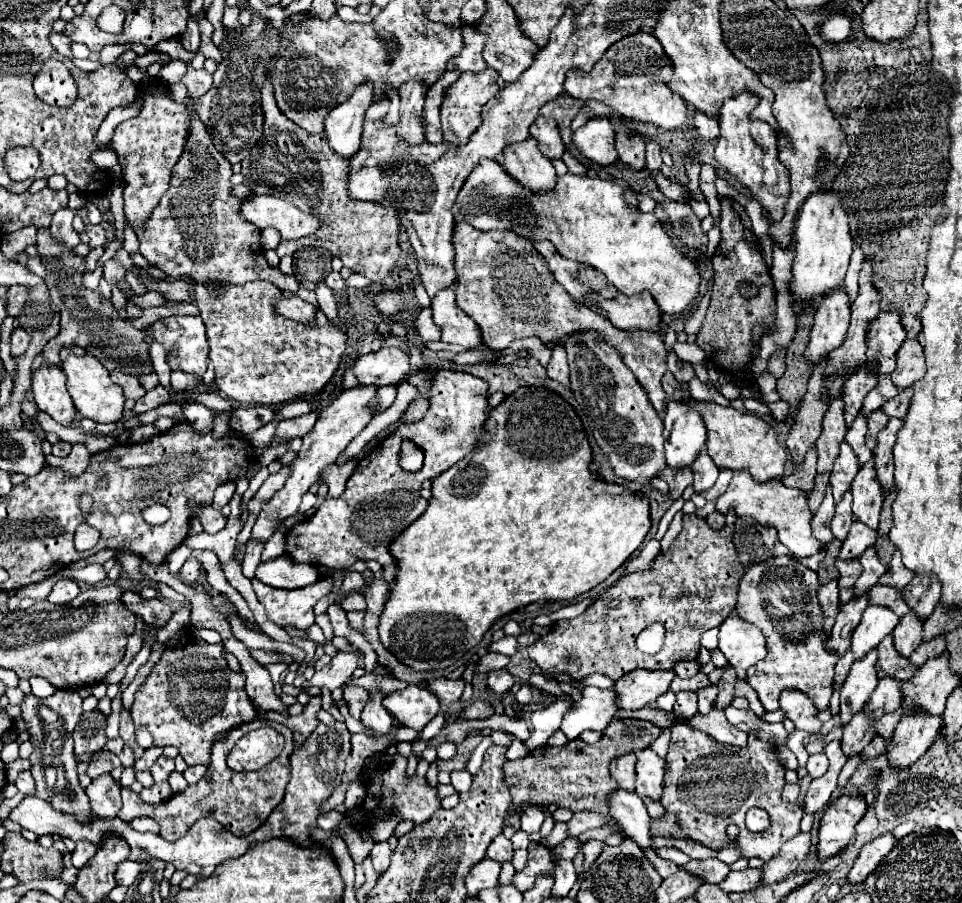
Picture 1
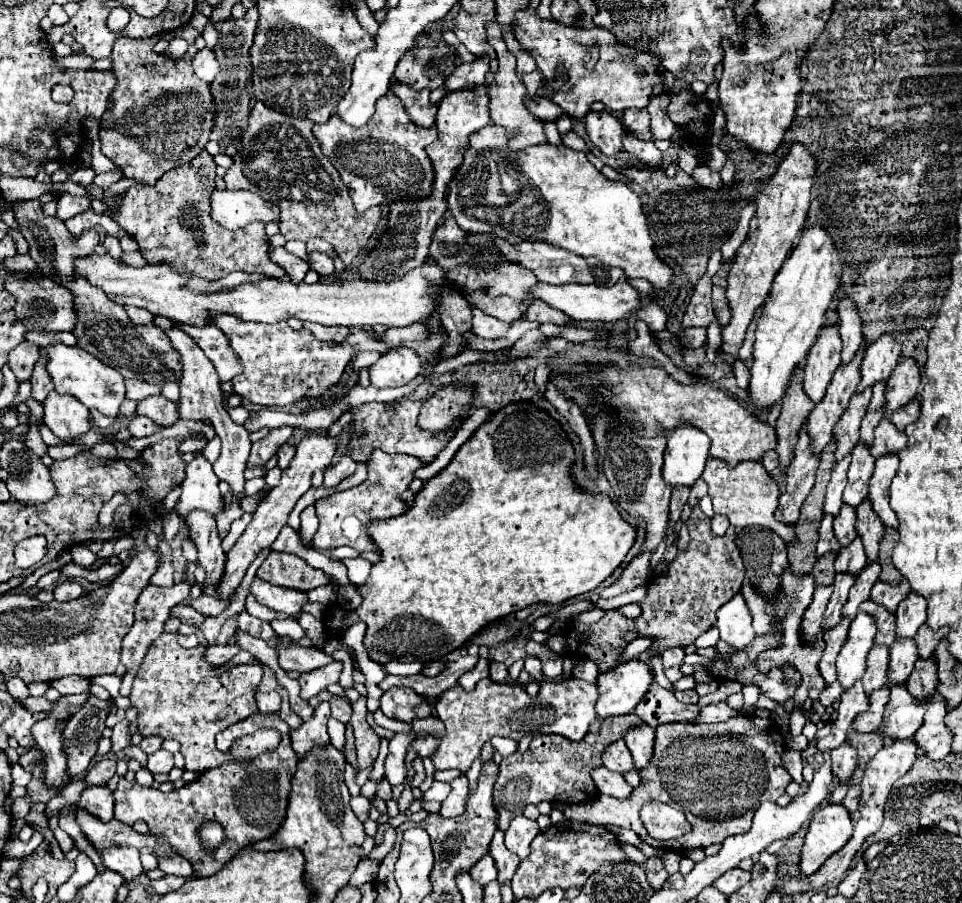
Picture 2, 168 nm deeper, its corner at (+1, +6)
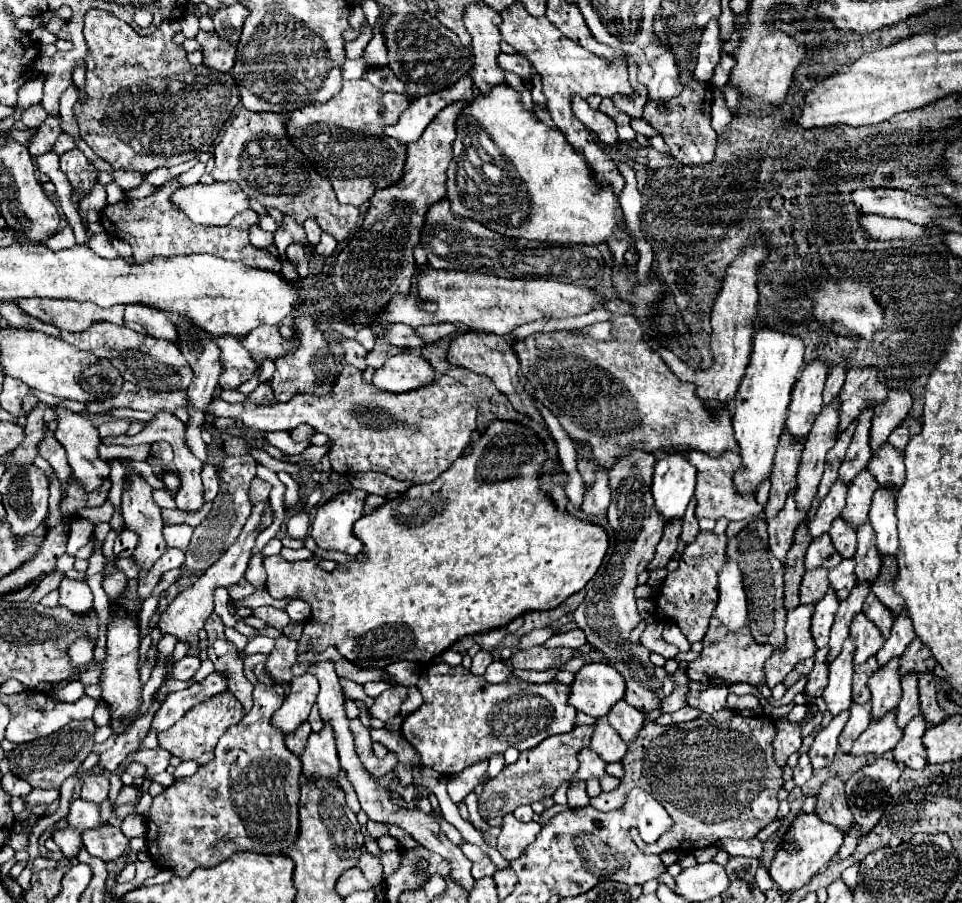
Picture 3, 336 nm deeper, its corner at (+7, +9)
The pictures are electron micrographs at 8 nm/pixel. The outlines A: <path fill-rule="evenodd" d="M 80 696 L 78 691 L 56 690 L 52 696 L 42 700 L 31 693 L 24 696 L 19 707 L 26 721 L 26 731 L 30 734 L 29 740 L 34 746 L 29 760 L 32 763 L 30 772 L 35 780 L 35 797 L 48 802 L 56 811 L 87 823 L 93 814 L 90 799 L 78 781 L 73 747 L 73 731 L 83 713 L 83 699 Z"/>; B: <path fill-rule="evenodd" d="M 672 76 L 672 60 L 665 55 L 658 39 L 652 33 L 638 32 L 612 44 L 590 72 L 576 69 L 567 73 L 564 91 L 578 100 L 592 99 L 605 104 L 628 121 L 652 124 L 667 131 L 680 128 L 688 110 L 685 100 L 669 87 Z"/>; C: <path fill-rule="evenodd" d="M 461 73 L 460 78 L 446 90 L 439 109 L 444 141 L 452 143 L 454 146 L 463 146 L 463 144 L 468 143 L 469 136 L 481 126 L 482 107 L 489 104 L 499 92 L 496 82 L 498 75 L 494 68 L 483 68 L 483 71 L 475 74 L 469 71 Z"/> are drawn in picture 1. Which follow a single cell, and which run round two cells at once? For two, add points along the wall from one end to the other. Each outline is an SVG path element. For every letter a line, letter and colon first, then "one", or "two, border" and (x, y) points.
A: one
B: one
C: one

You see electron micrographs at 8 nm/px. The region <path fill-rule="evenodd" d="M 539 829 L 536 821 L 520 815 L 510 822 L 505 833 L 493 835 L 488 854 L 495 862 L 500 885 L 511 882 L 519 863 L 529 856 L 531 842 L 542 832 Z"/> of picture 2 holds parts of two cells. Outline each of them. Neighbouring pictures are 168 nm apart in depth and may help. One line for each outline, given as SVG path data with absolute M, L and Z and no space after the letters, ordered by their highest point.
M522 815L516 816L504 833L505 847L523 861L530 854L531 842L542 832L539 829L536 821Z
M496 832L493 835L488 854L493 857L496 870L498 870L498 878L496 880L499 881L499 884L502 885L506 882L511 882L519 867L519 863L522 861L518 858L517 854L505 847L504 833Z

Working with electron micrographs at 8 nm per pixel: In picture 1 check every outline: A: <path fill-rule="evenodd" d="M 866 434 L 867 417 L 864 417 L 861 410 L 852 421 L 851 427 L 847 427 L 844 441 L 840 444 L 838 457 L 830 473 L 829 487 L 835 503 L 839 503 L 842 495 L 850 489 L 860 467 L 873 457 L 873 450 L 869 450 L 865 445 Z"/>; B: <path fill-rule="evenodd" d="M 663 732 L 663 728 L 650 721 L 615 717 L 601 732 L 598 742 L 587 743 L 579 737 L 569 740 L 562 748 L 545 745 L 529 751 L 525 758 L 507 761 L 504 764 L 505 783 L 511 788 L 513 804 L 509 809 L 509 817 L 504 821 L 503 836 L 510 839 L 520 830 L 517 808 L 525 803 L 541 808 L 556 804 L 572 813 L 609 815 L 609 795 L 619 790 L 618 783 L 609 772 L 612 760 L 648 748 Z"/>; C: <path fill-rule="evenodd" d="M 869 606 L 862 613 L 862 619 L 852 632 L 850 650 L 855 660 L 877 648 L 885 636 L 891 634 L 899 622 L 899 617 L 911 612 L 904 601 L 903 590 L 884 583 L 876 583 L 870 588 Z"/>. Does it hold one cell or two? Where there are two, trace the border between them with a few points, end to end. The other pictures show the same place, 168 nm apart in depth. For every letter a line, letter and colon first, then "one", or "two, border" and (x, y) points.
A: two, border (844, 441), (854, 452), (860, 466)
B: one
C: two, border (869, 604), (875, 603), (888, 606), (899, 616)

